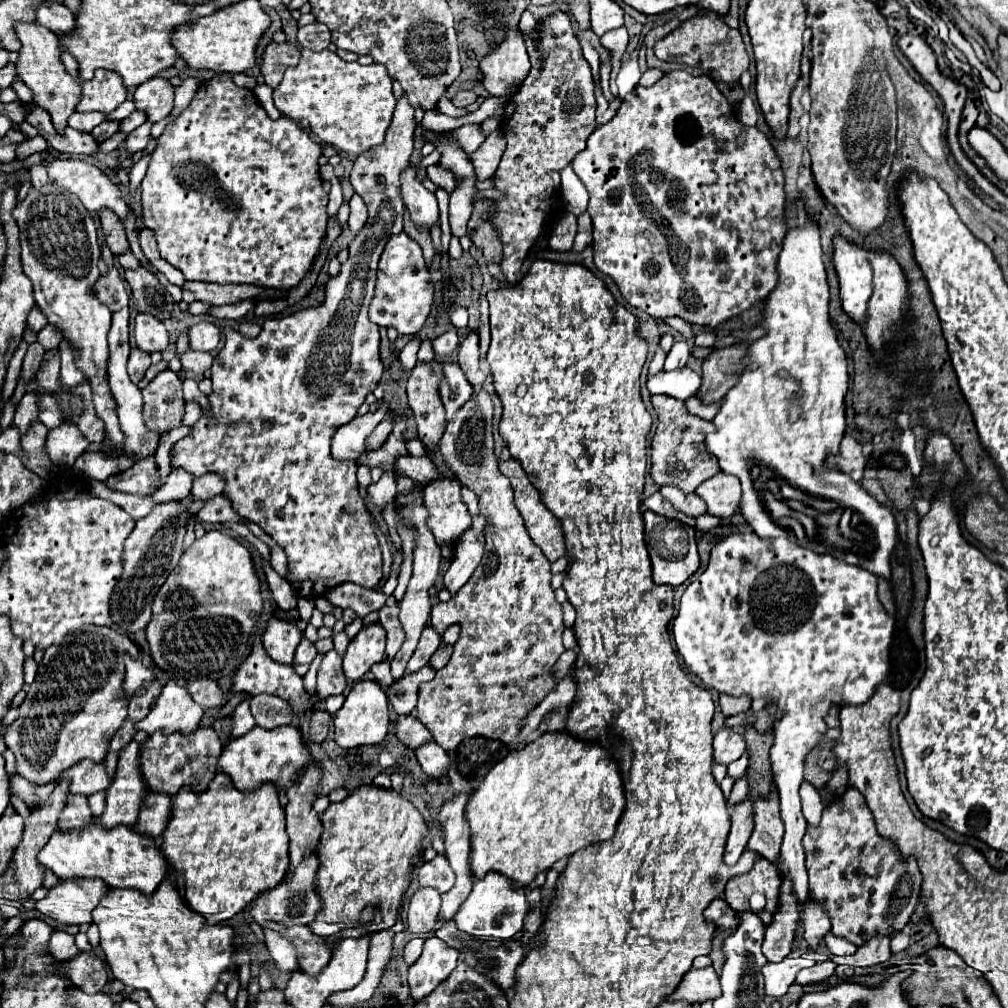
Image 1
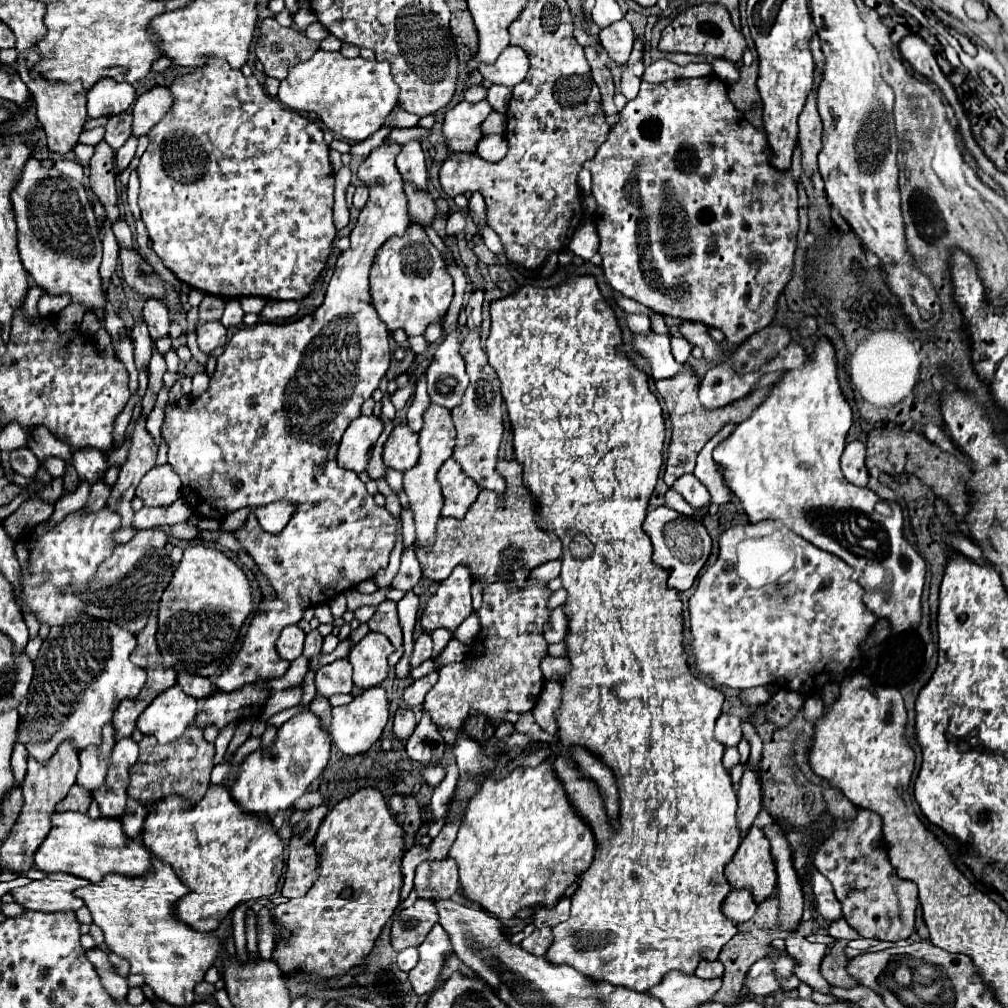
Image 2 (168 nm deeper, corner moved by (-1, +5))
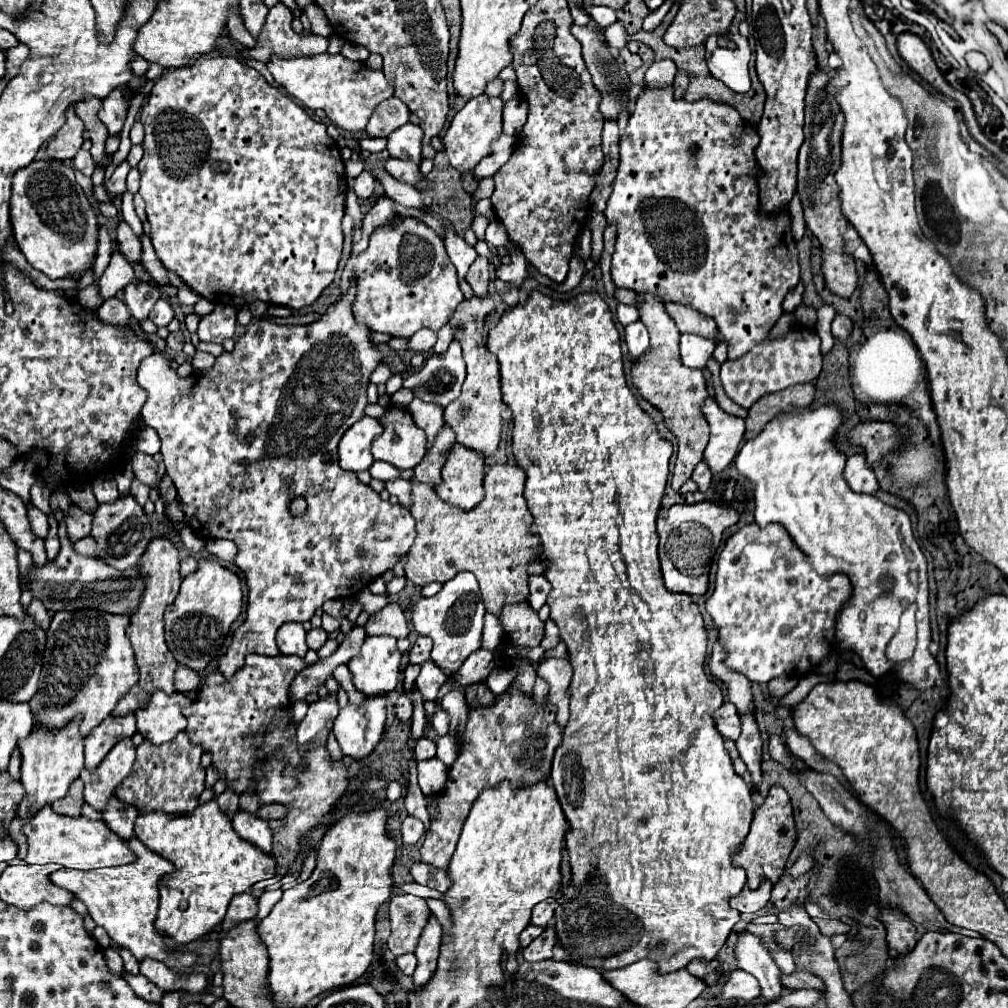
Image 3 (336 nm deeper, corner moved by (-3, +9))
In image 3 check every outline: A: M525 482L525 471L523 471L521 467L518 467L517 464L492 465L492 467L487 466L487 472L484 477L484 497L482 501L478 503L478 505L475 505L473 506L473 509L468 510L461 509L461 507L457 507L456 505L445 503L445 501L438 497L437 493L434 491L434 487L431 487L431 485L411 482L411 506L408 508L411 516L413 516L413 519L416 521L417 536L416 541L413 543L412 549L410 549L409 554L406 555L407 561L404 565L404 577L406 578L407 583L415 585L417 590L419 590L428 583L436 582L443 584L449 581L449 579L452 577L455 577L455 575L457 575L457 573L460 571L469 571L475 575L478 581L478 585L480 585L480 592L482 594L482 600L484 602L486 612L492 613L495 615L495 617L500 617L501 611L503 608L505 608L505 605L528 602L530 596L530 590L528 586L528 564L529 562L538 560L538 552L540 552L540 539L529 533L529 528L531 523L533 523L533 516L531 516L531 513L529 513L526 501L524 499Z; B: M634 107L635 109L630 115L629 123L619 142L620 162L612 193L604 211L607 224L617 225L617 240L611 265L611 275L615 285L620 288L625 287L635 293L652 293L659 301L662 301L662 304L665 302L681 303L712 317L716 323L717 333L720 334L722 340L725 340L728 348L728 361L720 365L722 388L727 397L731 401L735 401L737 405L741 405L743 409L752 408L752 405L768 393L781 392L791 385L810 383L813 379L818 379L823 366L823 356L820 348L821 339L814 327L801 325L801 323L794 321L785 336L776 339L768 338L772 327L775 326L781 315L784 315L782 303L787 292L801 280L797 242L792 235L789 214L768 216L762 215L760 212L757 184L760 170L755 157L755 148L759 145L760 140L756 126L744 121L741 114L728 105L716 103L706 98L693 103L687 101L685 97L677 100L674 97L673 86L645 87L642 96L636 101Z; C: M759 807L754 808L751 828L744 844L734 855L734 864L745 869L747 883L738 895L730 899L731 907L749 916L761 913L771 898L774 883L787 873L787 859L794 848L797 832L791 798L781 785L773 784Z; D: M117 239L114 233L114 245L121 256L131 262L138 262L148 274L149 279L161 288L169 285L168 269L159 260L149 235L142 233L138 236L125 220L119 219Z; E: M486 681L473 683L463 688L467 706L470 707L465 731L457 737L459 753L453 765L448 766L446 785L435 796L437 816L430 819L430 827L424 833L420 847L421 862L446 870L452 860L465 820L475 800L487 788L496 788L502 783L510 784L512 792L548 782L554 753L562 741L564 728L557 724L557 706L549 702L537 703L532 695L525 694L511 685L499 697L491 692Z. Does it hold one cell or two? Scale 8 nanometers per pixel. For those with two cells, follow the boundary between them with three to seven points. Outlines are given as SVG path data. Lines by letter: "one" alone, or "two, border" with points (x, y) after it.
A: one
B: two, border (768, 338), (763, 339), (737, 358), (728, 360)
C: two, border (773, 883), (765, 877), (756, 887), (746, 886)
D: two, border (140, 236), (141, 253), (138, 261)
E: two, border (496, 697), (488, 706), (477, 706), (470, 709)

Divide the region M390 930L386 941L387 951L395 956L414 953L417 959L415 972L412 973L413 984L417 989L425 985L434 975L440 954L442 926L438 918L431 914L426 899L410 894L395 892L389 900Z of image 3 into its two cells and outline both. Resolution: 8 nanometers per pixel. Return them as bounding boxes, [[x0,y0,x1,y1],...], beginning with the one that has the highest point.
[[387,892,431,956],[412,914,442,989]]

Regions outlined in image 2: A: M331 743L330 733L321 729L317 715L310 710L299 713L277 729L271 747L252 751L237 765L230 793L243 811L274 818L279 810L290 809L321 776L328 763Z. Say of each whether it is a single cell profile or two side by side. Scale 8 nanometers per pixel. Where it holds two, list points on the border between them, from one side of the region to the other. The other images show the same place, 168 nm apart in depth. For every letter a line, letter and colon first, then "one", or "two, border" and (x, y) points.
A: one

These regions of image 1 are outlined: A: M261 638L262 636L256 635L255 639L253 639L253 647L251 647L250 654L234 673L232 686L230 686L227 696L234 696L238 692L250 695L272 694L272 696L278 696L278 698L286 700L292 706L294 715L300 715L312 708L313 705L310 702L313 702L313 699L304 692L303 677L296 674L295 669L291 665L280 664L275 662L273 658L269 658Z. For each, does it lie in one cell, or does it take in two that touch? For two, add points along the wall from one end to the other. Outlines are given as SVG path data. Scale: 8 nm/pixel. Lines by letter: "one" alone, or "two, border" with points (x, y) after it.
A: one

